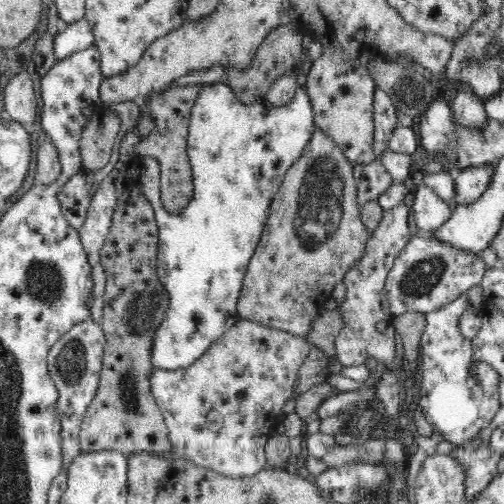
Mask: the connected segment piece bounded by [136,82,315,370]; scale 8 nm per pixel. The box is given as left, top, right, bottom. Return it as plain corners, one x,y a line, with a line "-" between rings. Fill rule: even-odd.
224,82
200,86
199,95
189,116
189,133
187,134
187,155
191,164
191,171
193,172
193,198
190,203
178,212
166,210
161,202
159,162
153,156
142,158
141,165
136,169
136,177
142,194
150,201
154,209
154,220
156,221
156,225
158,225
156,275
158,275
158,281
162,282
162,288
166,289
167,294
166,314
162,316
162,322
156,328
152,340
151,361
153,368
157,368
158,370
178,370
194,364
210,348
213,342
216,342
228,328
234,326
240,320
237,311
237,302
250,259
254,252
256,252
256,247
262,236
262,230
264,230
269,217
270,202
274,200
274,196
282,184
286,171
302,156
302,150
308,146
308,142
310,142
312,132
314,132
315,128
314,122
312,103
310,103
310,97
306,95
306,87
304,87
303,83
300,83
293,100
288,105
279,107
267,103
245,105
236,98
232,87
229,87

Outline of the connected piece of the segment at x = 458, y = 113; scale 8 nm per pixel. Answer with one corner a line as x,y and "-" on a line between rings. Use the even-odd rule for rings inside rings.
458,86
456,98
451,104
454,118
461,122
462,126
482,127
488,120
483,100
476,96
467,86

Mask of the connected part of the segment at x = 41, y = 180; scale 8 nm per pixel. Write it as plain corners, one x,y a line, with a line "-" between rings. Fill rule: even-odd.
40,131
37,139
35,184
52,184
61,174
58,149
46,131

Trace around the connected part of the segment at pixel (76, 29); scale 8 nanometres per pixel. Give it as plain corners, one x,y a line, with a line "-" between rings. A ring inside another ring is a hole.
82,18
68,25
64,32
58,32
54,37
54,55
57,60
64,59
94,44
92,27
85,18

